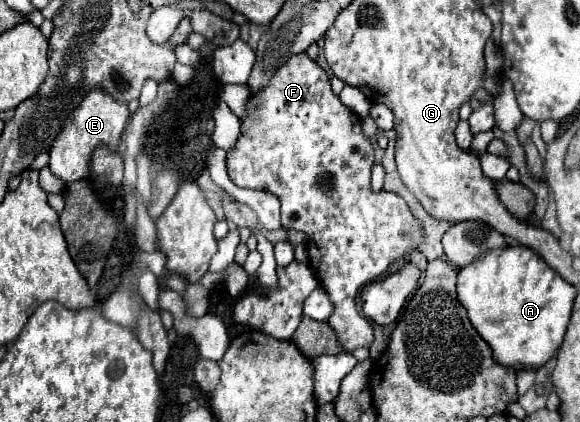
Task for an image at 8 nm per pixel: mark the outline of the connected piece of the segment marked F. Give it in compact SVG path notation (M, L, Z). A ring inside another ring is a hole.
M307 54L291 56L275 72L267 88L259 96L249 98L247 118L241 124L241 138L237 148L227 154L229 178L241 188L269 190L275 194L281 200L281 224L287 230L307 234L309 266L335 304L329 324L337 332L345 352L353 352L359 346L371 346L373 342L373 324L353 308L353 300L363 284L381 278L397 258L409 258L409 252L417 250L423 240L421 226L403 198L385 190L371 192L371 168L373 146L361 130L361 118L331 92L327 72Z

